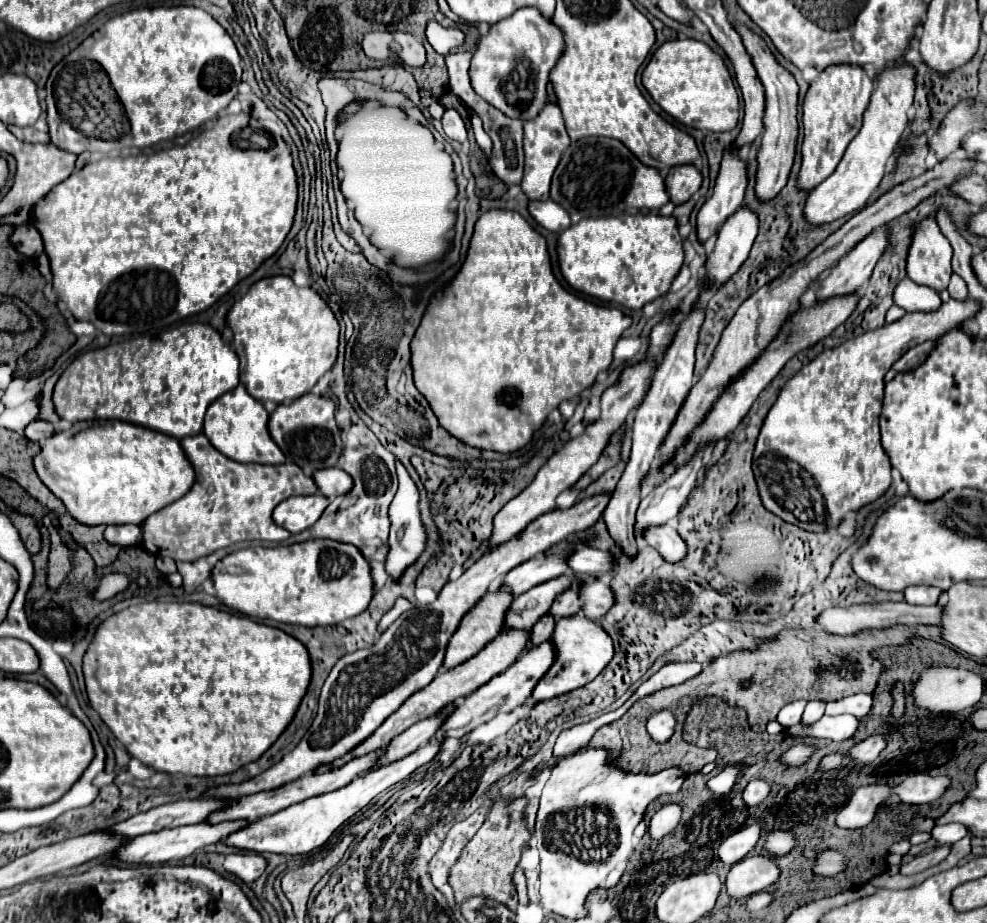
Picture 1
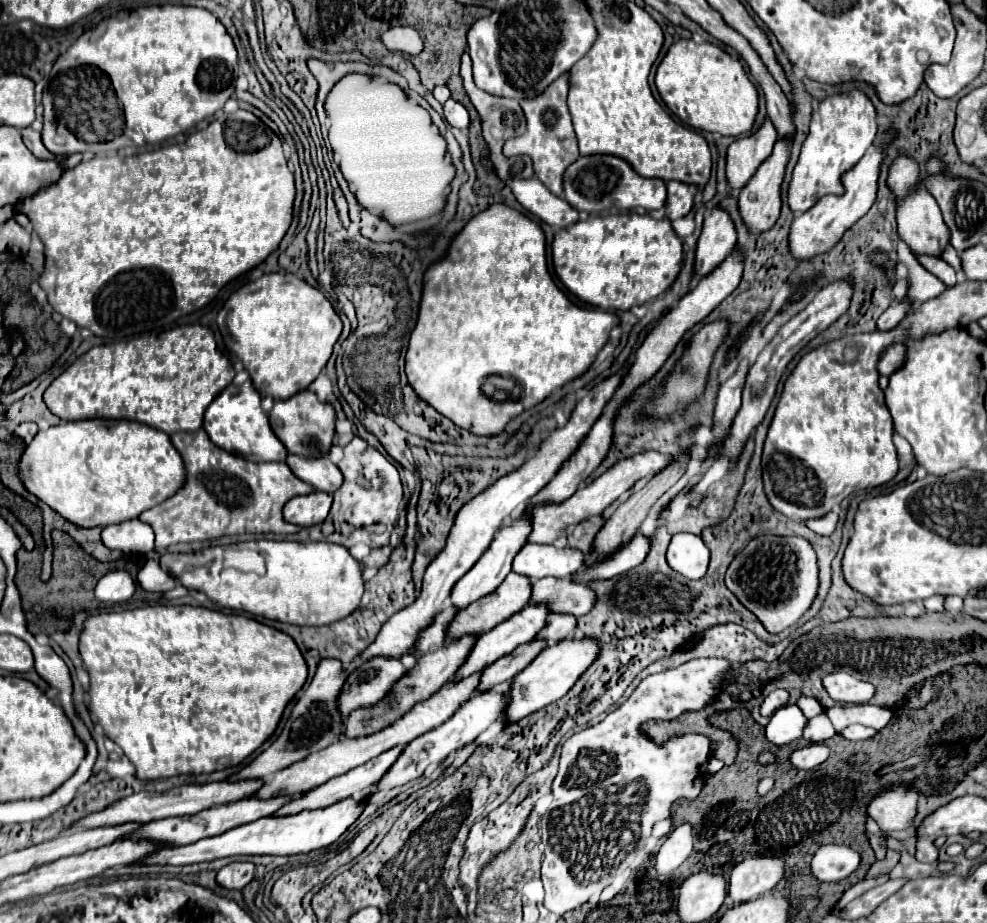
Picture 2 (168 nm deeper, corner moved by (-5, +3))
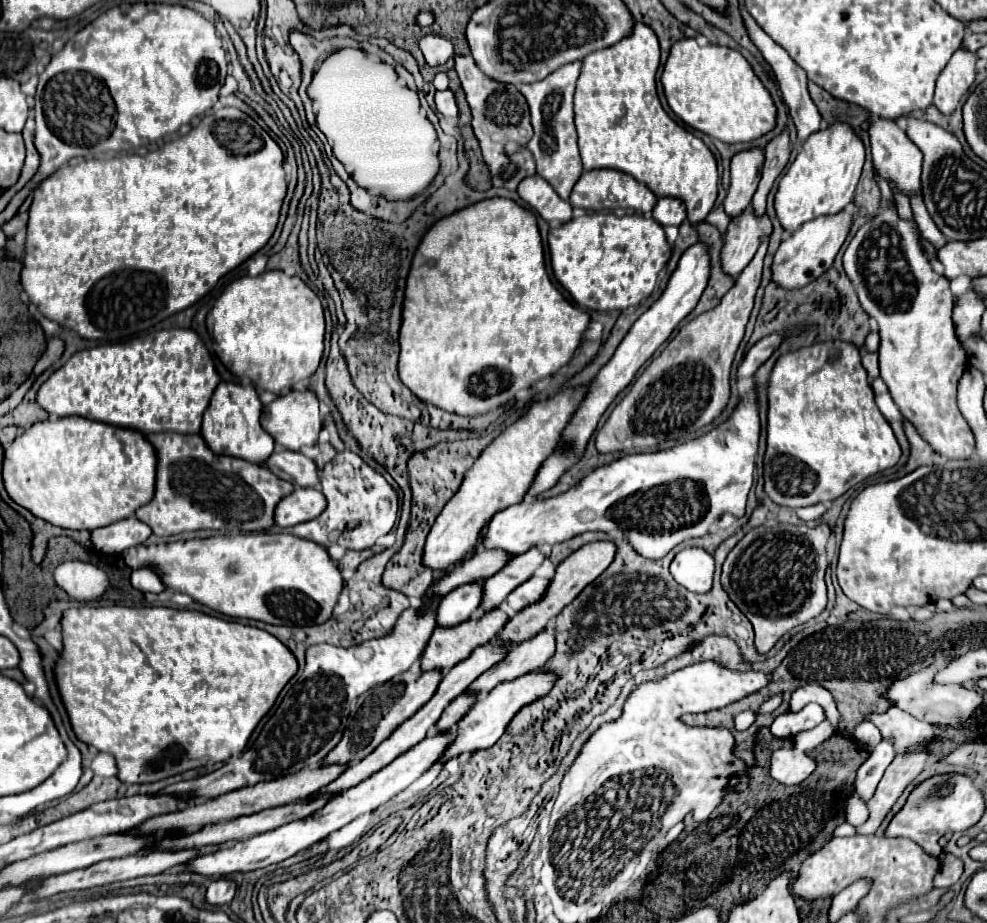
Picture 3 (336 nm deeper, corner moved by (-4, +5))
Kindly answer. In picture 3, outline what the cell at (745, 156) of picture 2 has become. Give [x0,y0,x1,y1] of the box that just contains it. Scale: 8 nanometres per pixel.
[725,147,765,217]

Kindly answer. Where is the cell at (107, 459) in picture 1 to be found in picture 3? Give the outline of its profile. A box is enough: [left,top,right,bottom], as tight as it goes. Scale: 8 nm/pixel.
[3,417,157,531]

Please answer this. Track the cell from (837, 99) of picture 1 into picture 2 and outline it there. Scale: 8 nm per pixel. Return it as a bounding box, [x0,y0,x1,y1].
[788,91,878,217]

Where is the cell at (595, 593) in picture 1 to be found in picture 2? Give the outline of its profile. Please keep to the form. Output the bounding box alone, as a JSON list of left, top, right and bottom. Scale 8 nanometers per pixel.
[530,579,596,617]

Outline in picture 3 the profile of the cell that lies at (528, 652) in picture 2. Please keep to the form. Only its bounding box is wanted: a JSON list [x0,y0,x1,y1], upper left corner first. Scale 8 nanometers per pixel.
[439,691,477,731]

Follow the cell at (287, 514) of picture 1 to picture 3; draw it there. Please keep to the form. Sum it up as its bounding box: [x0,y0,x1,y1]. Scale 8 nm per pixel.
[275,487,327,527]

